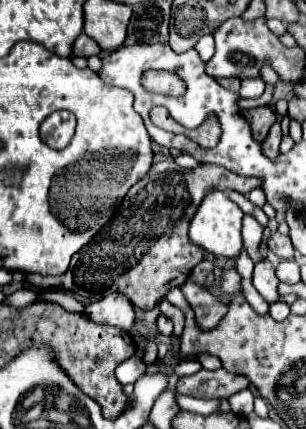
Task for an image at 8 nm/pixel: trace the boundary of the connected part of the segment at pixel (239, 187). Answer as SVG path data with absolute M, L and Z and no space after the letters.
M173 159L155 163L151 171L129 189L109 223L73 257L65 275L43 277L31 273L25 279L35 287L63 289L83 299L101 299L111 293L123 293L139 309L151 311L171 287L181 287L189 279L189 271L205 259L205 251L187 237L189 221L205 193L209 189L233 189L247 195L255 187L259 187L257 179L241 177L217 165L181 171Z

